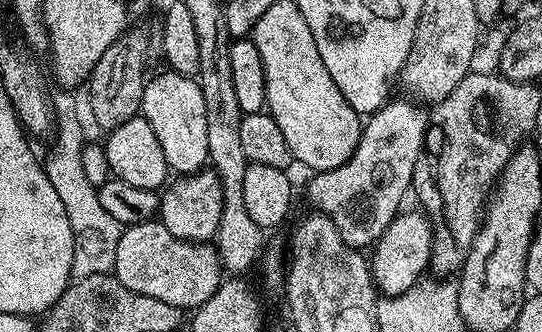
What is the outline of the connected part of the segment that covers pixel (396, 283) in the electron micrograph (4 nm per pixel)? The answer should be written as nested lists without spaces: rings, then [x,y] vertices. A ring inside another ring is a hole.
[[[400,211],[399,215],[393,218],[393,222],[389,222],[385,234],[381,234],[369,256],[371,278],[383,296],[396,296],[408,292],[424,279],[431,263],[432,221],[428,217],[426,220],[419,212],[407,211]]]

